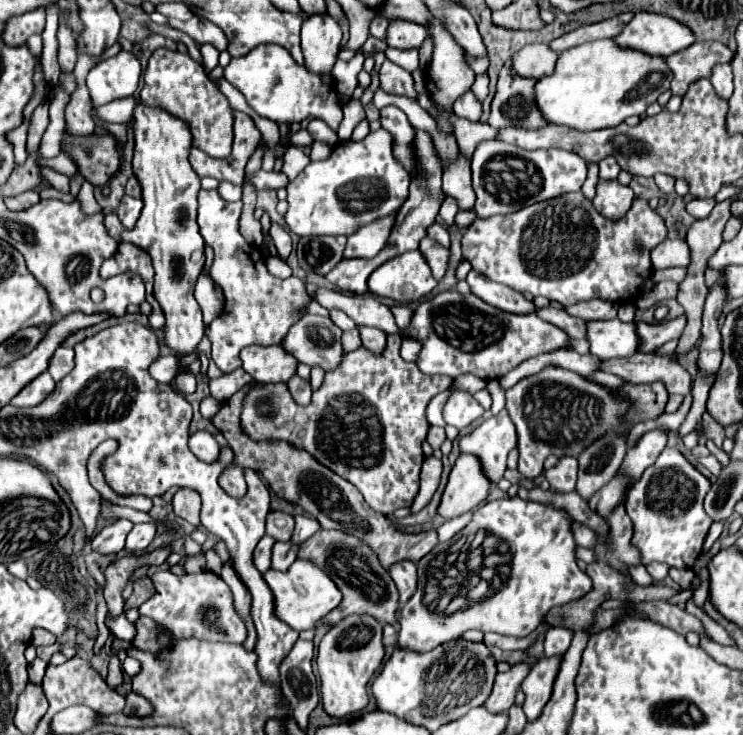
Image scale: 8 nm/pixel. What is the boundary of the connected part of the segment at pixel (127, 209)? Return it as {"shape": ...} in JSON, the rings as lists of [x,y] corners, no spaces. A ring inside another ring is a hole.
{"shape":[[[130,195],[122,197],[120,207],[118,207],[118,217],[120,217],[120,221],[126,229],[134,227],[134,223],[140,217],[140,211],[142,211],[142,199],[136,199],[136,197],[130,197]]]}

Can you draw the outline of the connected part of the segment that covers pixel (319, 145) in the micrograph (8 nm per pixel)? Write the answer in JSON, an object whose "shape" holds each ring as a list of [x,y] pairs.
{"shape":[[[314,141],[312,143],[312,153],[310,153],[310,159],[312,161],[320,161],[320,159],[326,159],[330,155],[332,147],[328,143],[322,143],[322,141]]]}

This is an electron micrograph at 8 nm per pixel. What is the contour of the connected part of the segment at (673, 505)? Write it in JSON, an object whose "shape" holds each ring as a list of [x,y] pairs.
{"shape":[[[666,447],[628,493],[626,511],[634,523],[632,547],[640,551],[642,565],[652,561],[678,569],[690,569],[702,553],[704,537],[712,525],[702,501],[710,491],[710,481],[678,451]]]}

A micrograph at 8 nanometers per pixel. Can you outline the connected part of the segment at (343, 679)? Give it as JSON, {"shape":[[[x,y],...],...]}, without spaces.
{"shape":[[[350,615],[336,623],[320,641],[318,647],[318,675],[320,675],[320,695],[324,711],[334,719],[348,719],[360,713],[370,697],[368,683],[382,665],[384,645],[382,645],[382,627],[370,615]]]}

